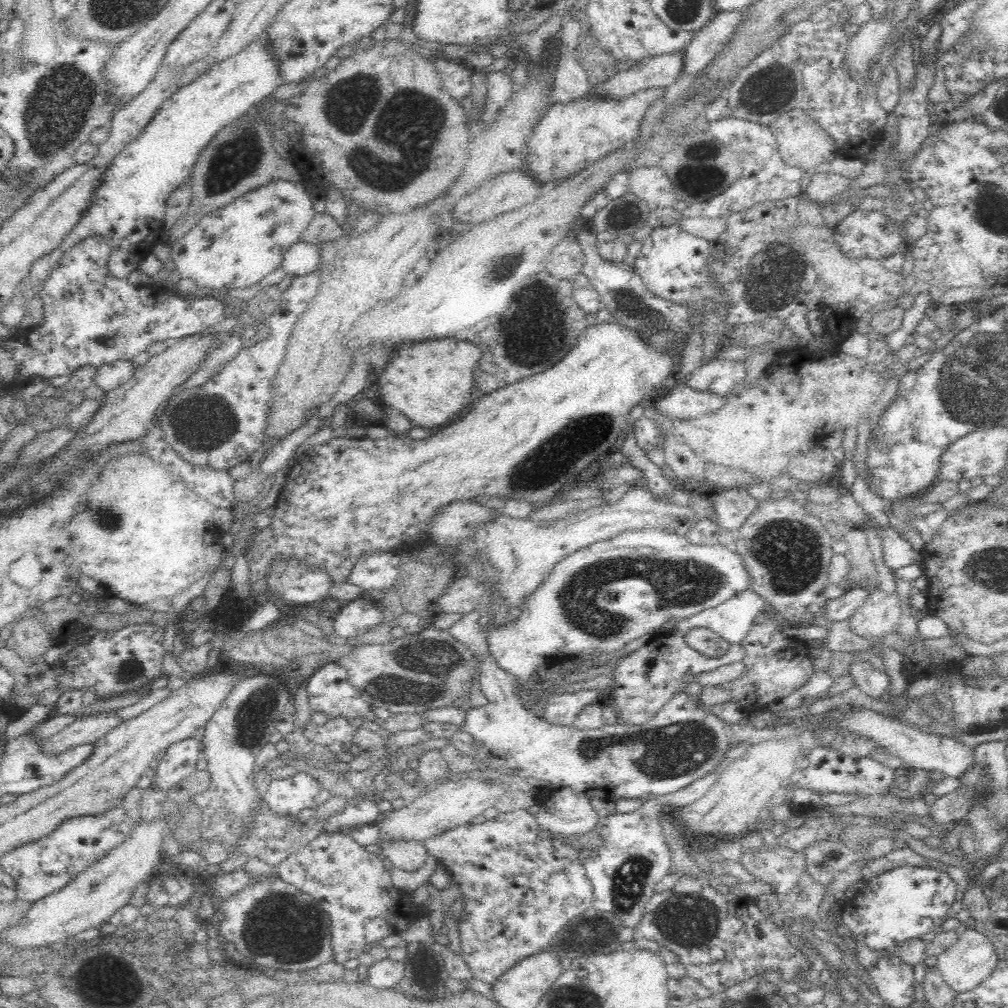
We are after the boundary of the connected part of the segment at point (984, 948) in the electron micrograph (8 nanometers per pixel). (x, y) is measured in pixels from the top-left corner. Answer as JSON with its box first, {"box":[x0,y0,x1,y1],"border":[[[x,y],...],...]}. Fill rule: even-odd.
{"box":[936,928,1002,994],"border":[[[961,928],[958,942],[936,956],[936,966],[940,969],[946,984],[957,994],[974,990],[982,984],[994,972],[1000,957],[1002,956],[996,953],[987,934],[982,934],[975,928]]]}

